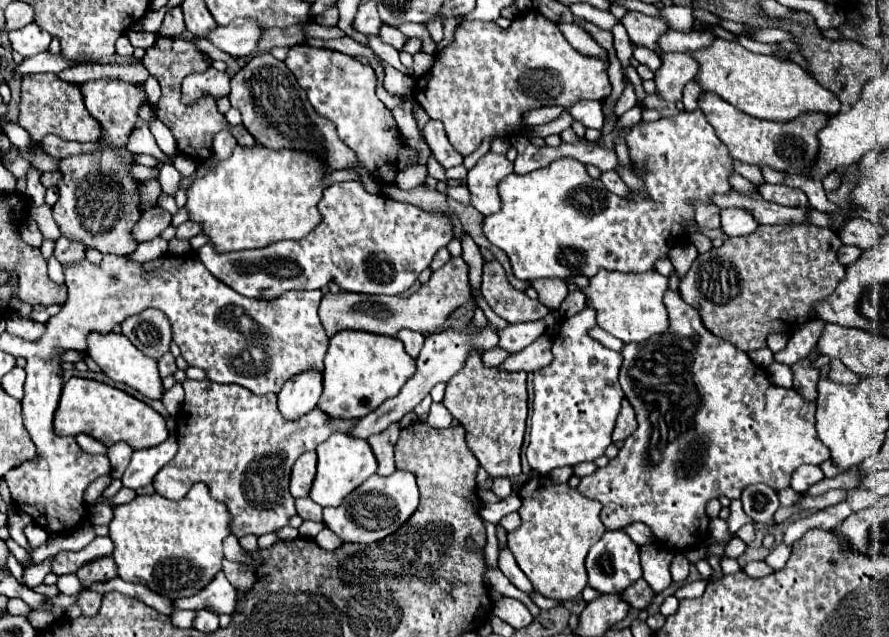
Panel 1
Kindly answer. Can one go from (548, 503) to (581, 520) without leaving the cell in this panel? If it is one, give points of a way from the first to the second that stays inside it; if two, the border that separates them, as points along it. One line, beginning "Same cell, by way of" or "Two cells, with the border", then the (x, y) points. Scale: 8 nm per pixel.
Same cell, by way of (556, 499)

